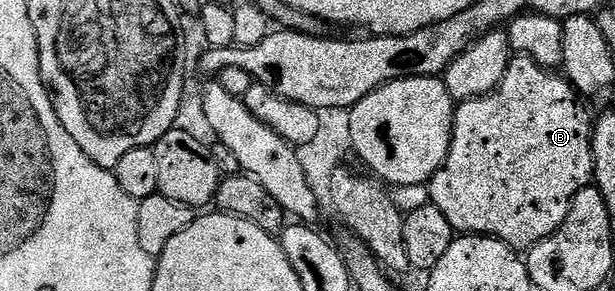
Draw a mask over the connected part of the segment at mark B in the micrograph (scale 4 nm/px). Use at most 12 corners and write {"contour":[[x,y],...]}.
{"contour":[[510,58],[456,104],[427,184],[454,232],[514,249],[593,177],[568,79]]}

